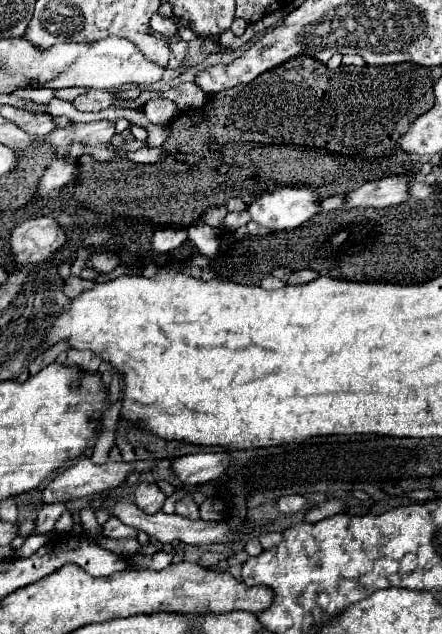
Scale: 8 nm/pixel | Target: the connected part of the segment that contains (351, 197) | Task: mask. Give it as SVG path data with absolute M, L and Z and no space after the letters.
M387 177L379 181L365 183L355 191L347 193L343 199L343 209L359 209L359 207L393 207L407 201L407 179L405 177Z

